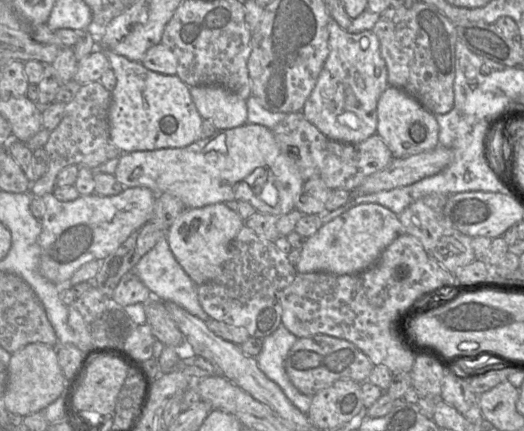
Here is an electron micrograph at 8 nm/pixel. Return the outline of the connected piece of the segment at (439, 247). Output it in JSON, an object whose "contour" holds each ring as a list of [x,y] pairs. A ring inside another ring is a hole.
{"contour":[[[432,194],[413,202],[398,216],[401,233],[416,237],[430,257],[451,273],[461,269],[476,258],[471,246],[472,238],[456,230],[444,216],[444,206],[449,195]]]}

